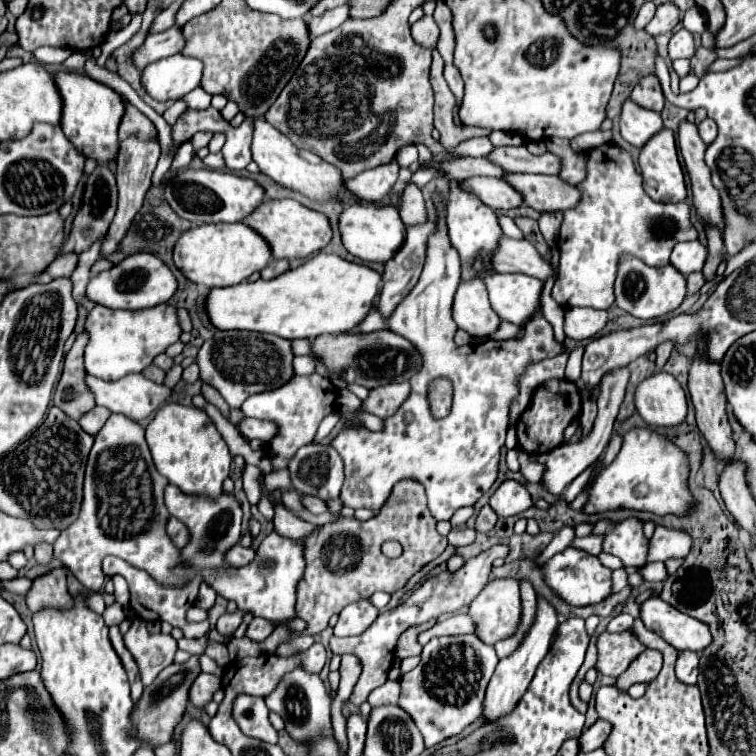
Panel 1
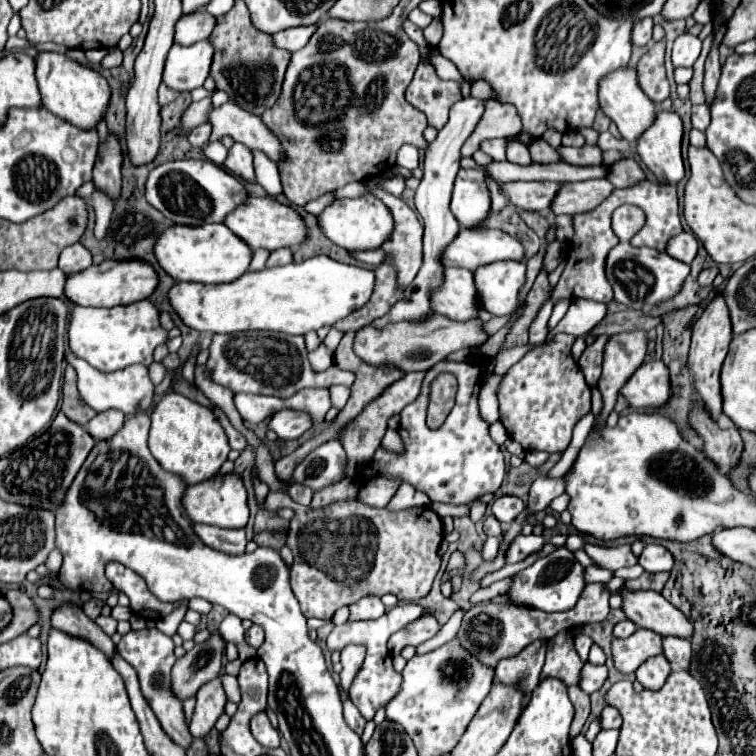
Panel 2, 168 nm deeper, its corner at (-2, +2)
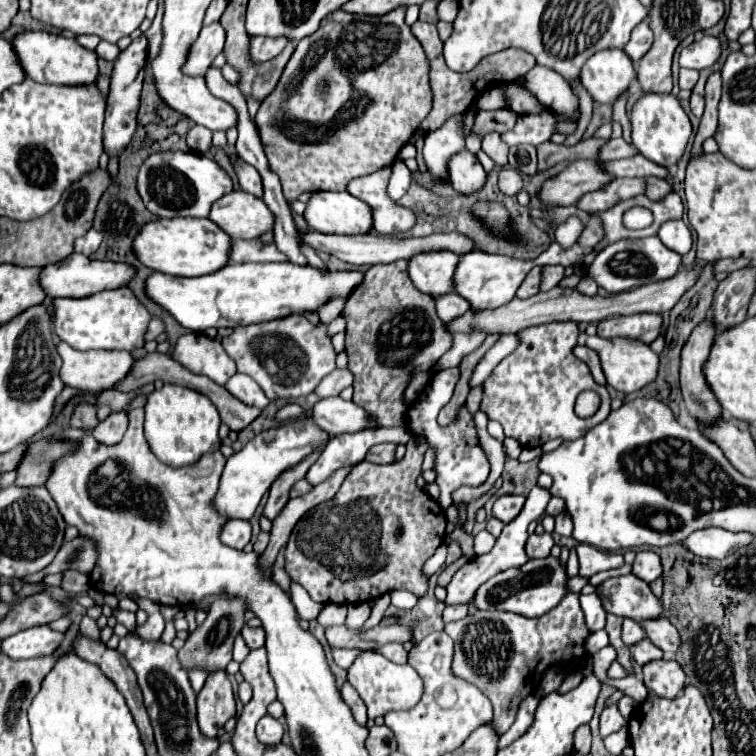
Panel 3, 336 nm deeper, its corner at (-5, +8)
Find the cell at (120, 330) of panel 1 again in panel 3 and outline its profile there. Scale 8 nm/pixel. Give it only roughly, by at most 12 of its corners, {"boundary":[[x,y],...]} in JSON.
{"boundary":[[126,286],[52,302],[76,350],[144,346],[148,310]]}

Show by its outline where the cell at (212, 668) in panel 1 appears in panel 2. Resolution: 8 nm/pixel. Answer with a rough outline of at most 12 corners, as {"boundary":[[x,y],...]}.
{"boundary":[[221,674],[227,698],[237,704],[241,700],[237,678]]}

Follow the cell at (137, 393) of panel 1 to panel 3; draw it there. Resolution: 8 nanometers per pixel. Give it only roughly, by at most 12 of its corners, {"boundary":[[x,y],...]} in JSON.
{"boundary":[[66,342],[64,386],[100,394],[122,380],[134,358],[124,350],[78,352]]}

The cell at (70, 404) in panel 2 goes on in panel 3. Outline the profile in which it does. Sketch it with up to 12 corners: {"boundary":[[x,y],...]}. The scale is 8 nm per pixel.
{"boundary":[[80,404],[70,426],[92,432],[98,426],[96,408]]}

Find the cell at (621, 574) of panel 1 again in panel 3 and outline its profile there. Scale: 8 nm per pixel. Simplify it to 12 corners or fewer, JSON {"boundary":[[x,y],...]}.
{"boundary":[[578,594],[540,618],[474,610],[446,624],[454,674],[504,734],[548,668],[574,672]]}

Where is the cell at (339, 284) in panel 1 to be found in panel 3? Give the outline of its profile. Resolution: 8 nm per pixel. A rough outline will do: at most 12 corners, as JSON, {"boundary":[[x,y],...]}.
{"boundary":[[292,262],[152,272],[146,296],[192,332],[316,312],[360,272]]}

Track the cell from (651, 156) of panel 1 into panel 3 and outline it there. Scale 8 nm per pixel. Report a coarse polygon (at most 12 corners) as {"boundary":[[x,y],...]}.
{"boundary":[[644,94],[632,106],[632,144],[666,168],[692,134],[672,94]]}

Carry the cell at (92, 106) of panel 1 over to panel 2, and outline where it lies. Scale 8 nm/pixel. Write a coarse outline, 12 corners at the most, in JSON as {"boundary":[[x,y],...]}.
{"boundary":[[65,54],[37,56],[43,106],[93,130],[111,88]]}

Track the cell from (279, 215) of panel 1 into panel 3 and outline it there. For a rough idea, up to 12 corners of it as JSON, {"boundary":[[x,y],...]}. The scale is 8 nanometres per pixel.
{"boundary":[[232,190],[216,200],[208,220],[234,240],[274,228],[260,198]]}

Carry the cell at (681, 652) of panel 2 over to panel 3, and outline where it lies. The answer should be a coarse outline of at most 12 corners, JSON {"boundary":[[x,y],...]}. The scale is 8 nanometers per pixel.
{"boundary":[[662,616],[640,622],[646,636],[666,654],[680,646],[678,630]]}

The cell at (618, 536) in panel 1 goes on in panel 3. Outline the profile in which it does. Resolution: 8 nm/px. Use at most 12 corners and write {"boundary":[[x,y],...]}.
{"boundary":[[578,544],[578,576],[624,564],[622,554]]}

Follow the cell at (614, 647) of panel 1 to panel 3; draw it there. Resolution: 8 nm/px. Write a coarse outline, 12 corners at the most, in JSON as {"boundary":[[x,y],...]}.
{"boundary":[[648,638],[632,646],[632,656],[640,666],[660,660],[664,652]]}

